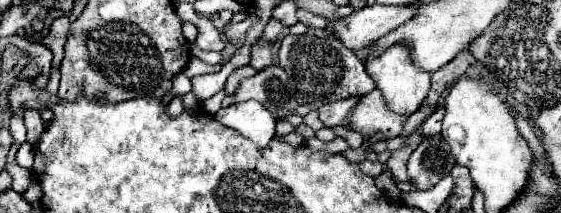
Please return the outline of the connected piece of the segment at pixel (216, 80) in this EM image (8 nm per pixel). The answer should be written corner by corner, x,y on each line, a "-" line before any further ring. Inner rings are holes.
234,53
234,57
232,57
228,63
224,63
218,73
192,77
192,93
194,93
200,101
210,99
210,97
216,95
218,91
222,91
228,75
230,75
236,67
242,67
242,65
248,65
246,53

